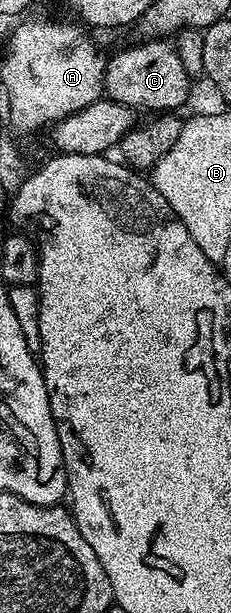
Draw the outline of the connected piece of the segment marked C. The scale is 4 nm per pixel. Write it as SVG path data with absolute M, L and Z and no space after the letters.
M143 39L138 43L110 54L103 81L106 96L136 111L179 111L191 93L193 81L181 64L174 44L167 39Z

